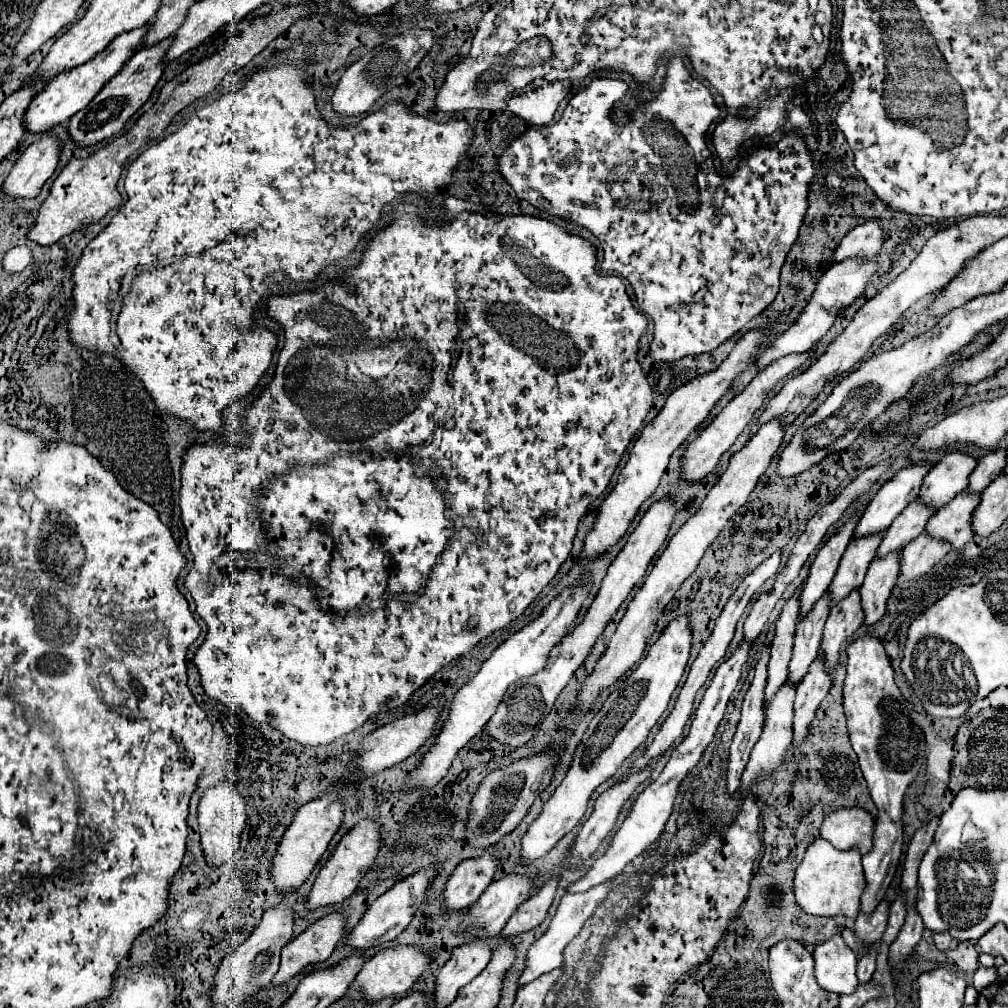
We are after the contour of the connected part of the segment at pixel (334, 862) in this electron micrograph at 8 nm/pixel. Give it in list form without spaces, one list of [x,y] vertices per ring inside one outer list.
[[[362,820],[360,824],[356,824],[336,846],[334,854],[328,858],[328,862],[322,866],[322,870],[318,872],[314,886],[308,894],[308,912],[316,910],[316,908],[324,908],[324,906],[334,906],[334,904],[342,904],[344,900],[348,900],[354,890],[358,888],[362,876],[368,872],[368,868],[372,866],[376,854],[378,854],[380,842],[378,842],[378,824],[374,820]]]

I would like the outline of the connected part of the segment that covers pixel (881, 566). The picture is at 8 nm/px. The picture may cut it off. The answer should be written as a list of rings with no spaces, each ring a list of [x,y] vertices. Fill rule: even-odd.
[[[900,550],[886,554],[884,558],[874,558],[864,584],[860,586],[862,608],[866,614],[866,626],[878,622],[886,610],[886,600],[894,588],[900,574]]]

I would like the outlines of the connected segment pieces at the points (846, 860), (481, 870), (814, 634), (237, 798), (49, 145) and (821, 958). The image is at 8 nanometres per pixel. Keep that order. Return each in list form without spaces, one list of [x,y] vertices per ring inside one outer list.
[[[816,838],[806,854],[802,864],[796,868],[794,876],[794,896],[796,904],[812,916],[846,916],[856,918],[860,912],[860,894],[864,892],[866,880],[860,864],[860,852],[858,850],[836,850],[830,842],[824,842],[822,838]]]
[[[490,852],[460,862],[444,886],[442,904],[446,912],[448,914],[458,912],[476,902],[476,898],[492,882],[494,870],[496,870],[496,858]]]
[[[824,592],[820,600],[812,606],[812,610],[798,622],[796,628],[796,640],[794,640],[794,654],[790,660],[790,678],[794,682],[800,682],[804,678],[804,672],[808,672],[808,666],[818,656],[822,628],[828,618],[828,612],[832,608],[830,594]]]
[[[220,782],[214,788],[208,788],[198,806],[198,822],[200,822],[200,846],[210,868],[220,868],[226,862],[232,862],[238,852],[240,834],[246,824],[244,798],[236,792],[236,786],[230,782]]]
[[[52,134],[42,136],[38,142],[28,146],[12,172],[2,184],[2,192],[12,198],[36,198],[44,186],[44,182],[54,174],[58,166],[60,142]]]
[[[842,936],[818,944],[814,956],[814,978],[816,982],[834,994],[852,994],[858,986],[856,978],[856,954],[848,948]]]

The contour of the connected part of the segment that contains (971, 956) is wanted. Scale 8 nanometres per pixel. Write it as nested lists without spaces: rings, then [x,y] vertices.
[[[960,942],[958,948],[946,950],[946,954],[962,972],[974,972],[978,968],[978,952],[970,942]]]

